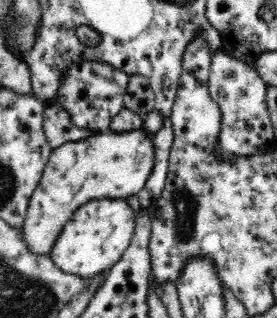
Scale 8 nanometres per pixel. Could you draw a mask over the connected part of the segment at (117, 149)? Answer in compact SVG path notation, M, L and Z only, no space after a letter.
M144 129L88 135L52 149L20 231L29 252L36 257L50 256L63 226L85 202L137 196L154 170L154 152L152 135Z

